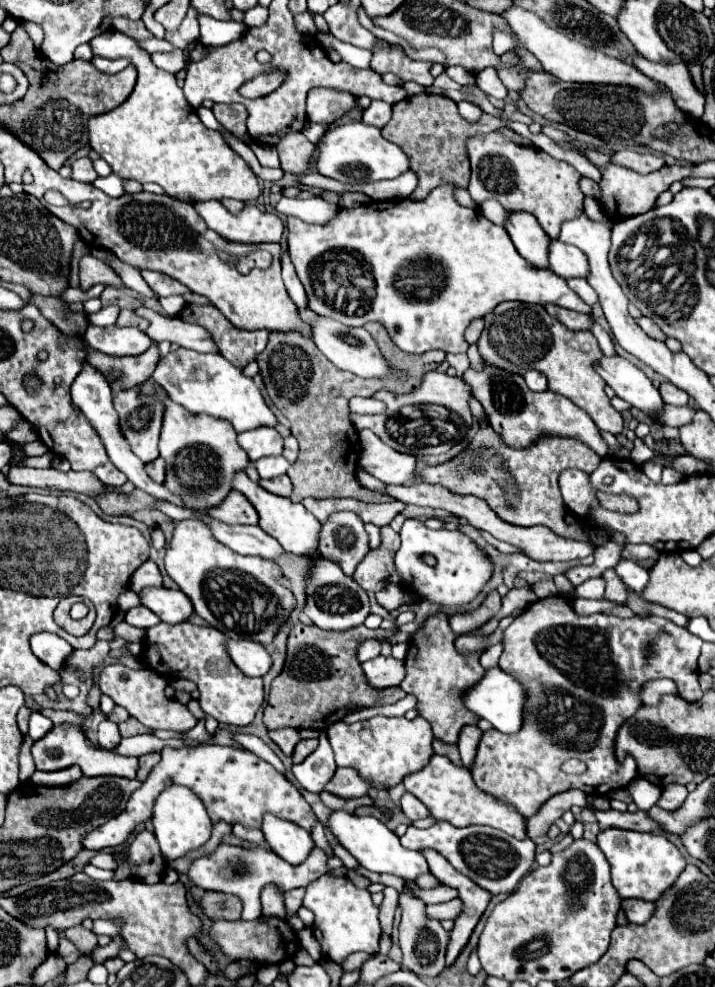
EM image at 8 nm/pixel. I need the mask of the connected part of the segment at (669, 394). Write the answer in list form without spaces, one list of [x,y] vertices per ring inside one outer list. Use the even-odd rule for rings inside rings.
[[[662,382],[660,384],[660,396],[666,404],[674,404],[674,406],[686,406],[688,404],[688,394],[684,394],[684,390],[676,388],[670,382]]]

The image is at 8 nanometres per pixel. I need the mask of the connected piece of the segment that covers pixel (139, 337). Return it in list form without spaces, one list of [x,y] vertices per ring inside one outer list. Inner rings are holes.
[[[88,326],[84,340],[88,346],[108,354],[108,356],[138,356],[148,350],[152,340],[136,328],[122,326]]]

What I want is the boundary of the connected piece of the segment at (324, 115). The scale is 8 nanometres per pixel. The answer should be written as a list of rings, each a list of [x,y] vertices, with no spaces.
[[[312,88],[308,92],[306,114],[312,122],[334,122],[344,118],[354,108],[354,96],[350,92],[332,88]]]

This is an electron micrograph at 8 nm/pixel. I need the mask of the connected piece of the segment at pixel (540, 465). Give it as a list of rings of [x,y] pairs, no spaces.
[[[480,420],[480,430],[468,444],[464,452],[454,456],[448,462],[426,466],[420,476],[426,484],[440,484],[452,494],[460,496],[478,496],[488,502],[488,506],[508,524],[514,526],[546,526],[554,534],[572,540],[588,540],[588,532],[582,526],[570,526],[564,522],[566,506],[558,490],[558,474],[566,468],[596,470],[600,456],[588,448],[582,440],[546,436],[538,438],[524,450],[504,446],[504,440],[498,432],[492,430],[490,420]]]

